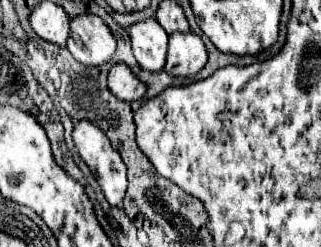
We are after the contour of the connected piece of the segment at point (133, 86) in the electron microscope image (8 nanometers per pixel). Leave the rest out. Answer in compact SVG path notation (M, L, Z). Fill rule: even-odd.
M122 63L110 67L108 89L122 101L138 101L146 93L146 85Z

